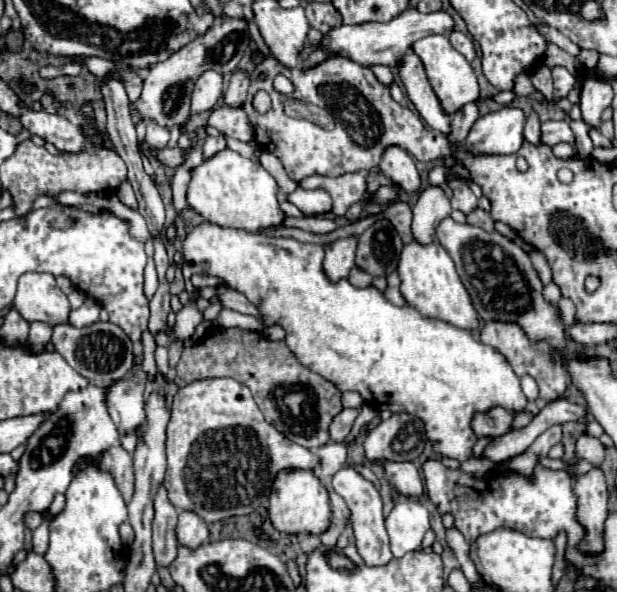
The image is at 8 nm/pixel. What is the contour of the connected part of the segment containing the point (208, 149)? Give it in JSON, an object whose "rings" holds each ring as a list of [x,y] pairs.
{"rings":[[[207,136],[204,145],[202,145],[202,153],[204,153],[204,161],[210,159],[212,155],[216,155],[218,151],[226,149],[226,139],[224,137]]]}

